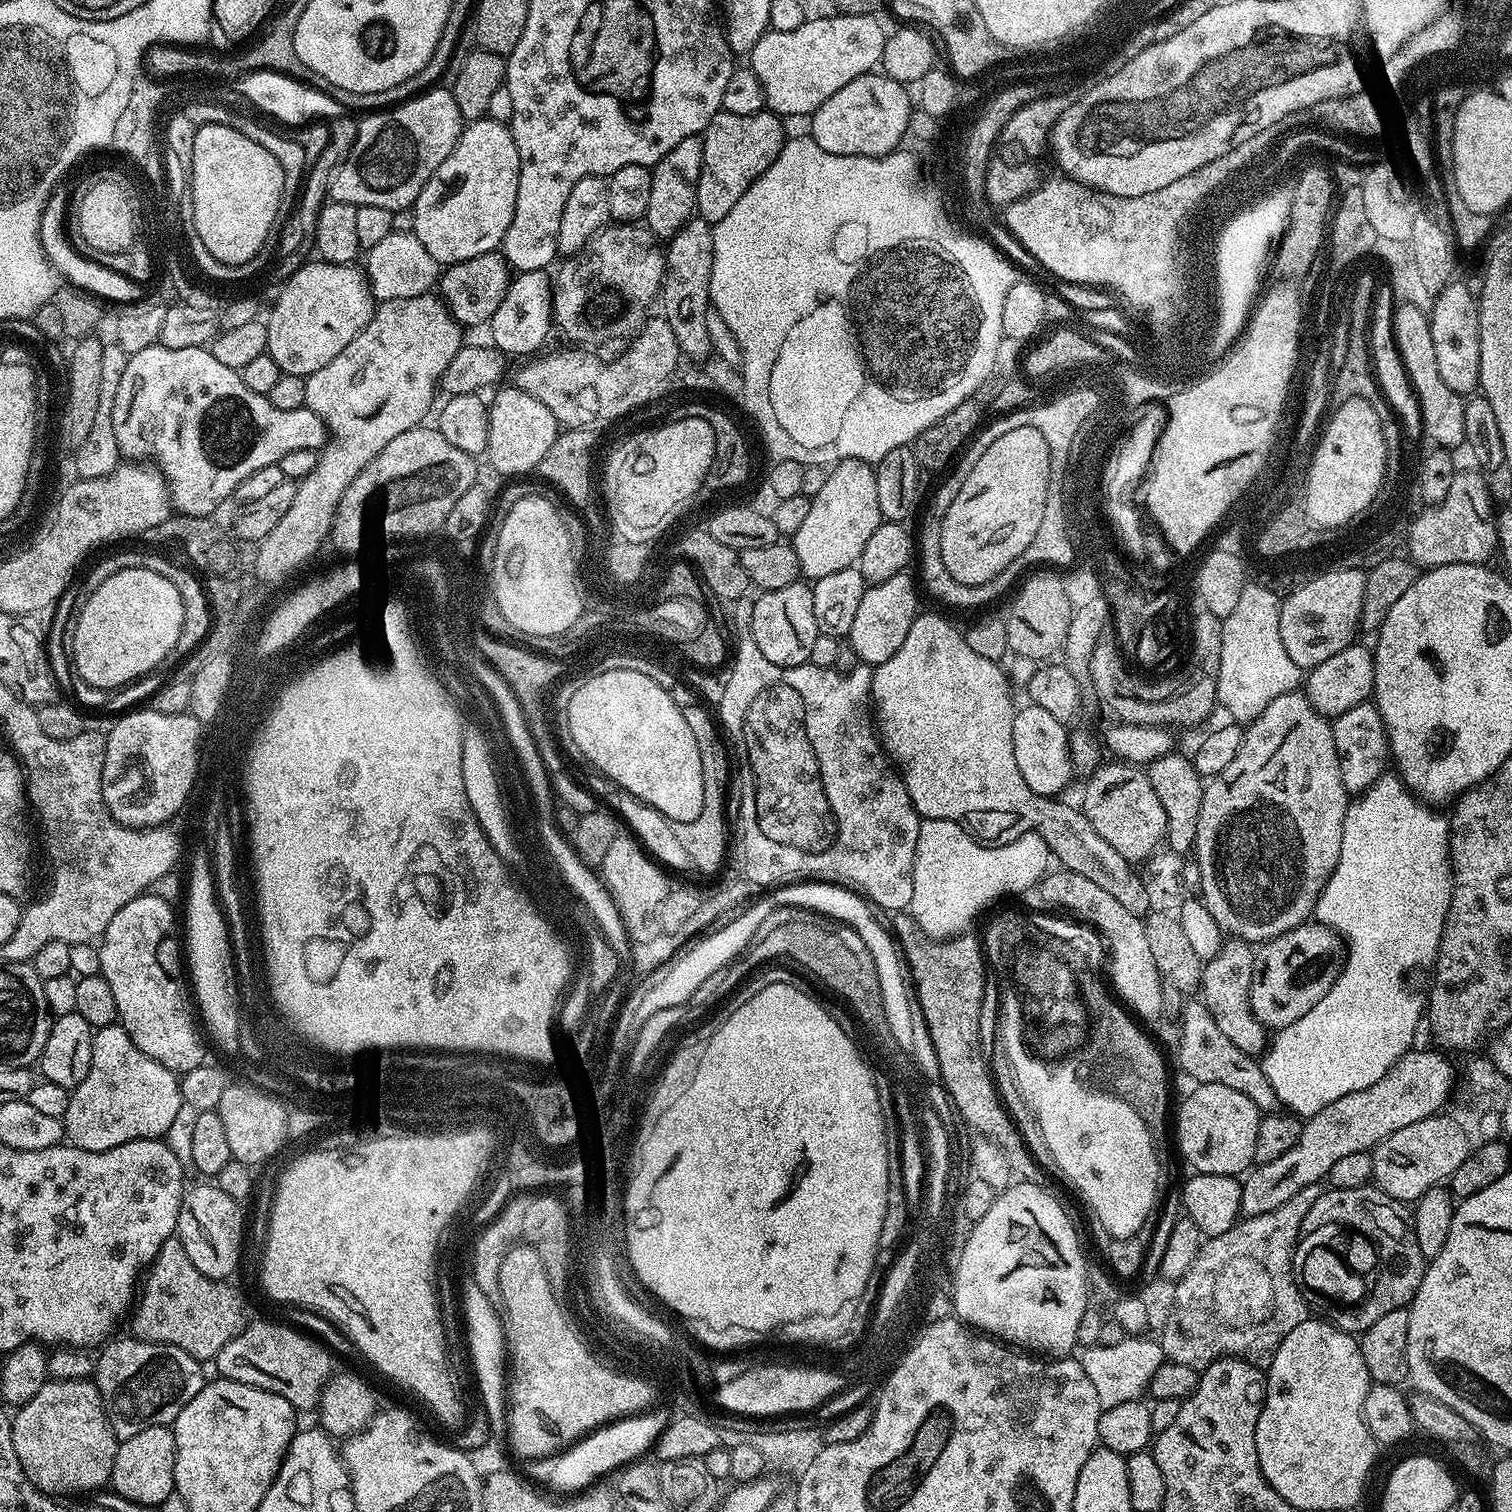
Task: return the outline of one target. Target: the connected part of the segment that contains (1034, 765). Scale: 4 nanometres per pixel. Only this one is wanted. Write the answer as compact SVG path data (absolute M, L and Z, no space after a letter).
M1031 702L1025 705L1025 708L1017 707L1012 718L1014 762L1018 762L1018 770L1022 770L1022 778L1026 778L1026 786L1030 786L1034 794L1059 797L1059 792L1074 777L1069 729L1058 722L1058 718L1050 714L1050 710L1042 710L1042 706Z

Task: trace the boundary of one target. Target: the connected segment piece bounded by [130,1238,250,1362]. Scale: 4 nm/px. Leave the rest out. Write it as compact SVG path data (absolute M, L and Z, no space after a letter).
M179 1238L162 1242L158 1254L143 1273L138 1299L131 1309L131 1335L151 1344L178 1346L178 1350L186 1350L195 1360L211 1361L226 1342L250 1323L239 1290L230 1285L199 1272Z

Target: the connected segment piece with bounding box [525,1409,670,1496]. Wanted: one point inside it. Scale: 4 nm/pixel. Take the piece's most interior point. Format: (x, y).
(609, 1448)

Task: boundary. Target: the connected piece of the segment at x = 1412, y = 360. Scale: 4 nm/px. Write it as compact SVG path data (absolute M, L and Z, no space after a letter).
M1397 303L1392 313L1393 339L1396 340L1397 350L1400 352L1401 362L1404 363L1405 372L1412 384L1413 394L1420 403L1423 435L1428 440L1432 439L1434 442L1432 444L1441 449L1455 450L1454 448L1459 444L1465 443L1466 400L1461 393L1450 390L1450 386L1446 386L1442 373L1438 371L1438 358L1434 354L1434 338L1430 338L1428 318L1429 313L1425 309Z

